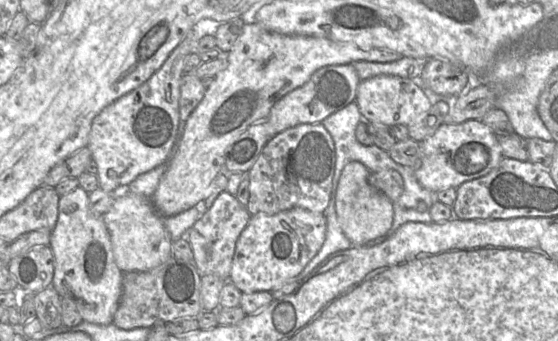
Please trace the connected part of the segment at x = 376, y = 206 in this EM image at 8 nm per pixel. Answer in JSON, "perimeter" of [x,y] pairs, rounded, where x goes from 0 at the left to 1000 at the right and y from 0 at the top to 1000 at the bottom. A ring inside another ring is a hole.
{"perimeter":[[[629,472],[615,493],[604,543],[604,645],[631,721],[649,721],[688,692],[704,654],[704,592],[659,537],[661,510],[661,499],[647,475]]]}

